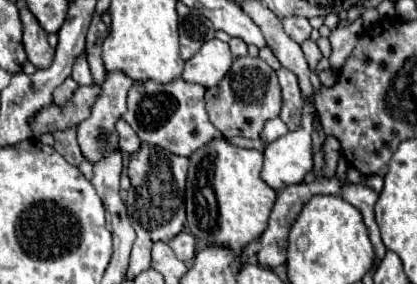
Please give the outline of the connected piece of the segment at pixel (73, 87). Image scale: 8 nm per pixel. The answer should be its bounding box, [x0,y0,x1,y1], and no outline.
[53,77,77,107]

